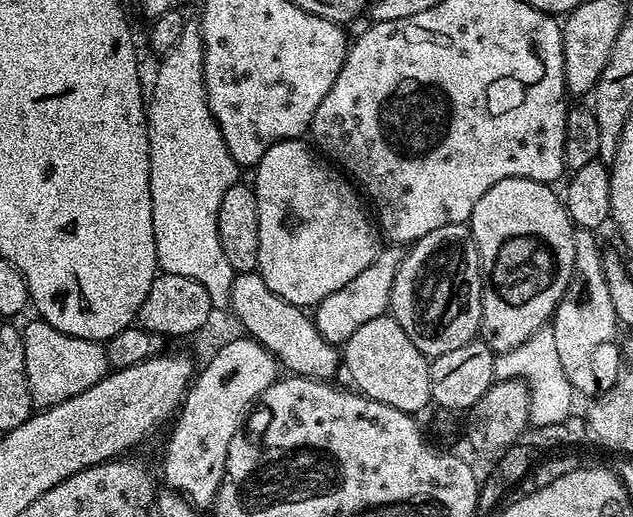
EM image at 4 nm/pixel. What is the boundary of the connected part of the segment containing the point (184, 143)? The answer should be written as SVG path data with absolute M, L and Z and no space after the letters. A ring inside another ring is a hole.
M184 22L181 37L177 37L177 45L162 52L160 59L163 60L155 71L155 84L149 87L149 98L145 103L151 162L149 193L158 270L168 275L189 277L205 285L212 308L227 309L231 305L231 290L237 272L225 258L225 249L221 249L221 237L217 237L217 213L221 209L221 197L225 197L225 192L233 184L240 182L241 168L233 161L225 145L225 137L221 137L221 129L209 109L203 76L203 38L198 22Z

